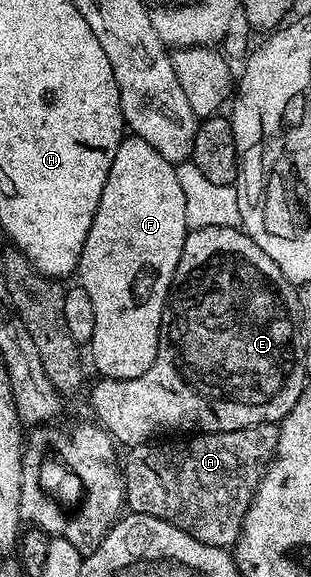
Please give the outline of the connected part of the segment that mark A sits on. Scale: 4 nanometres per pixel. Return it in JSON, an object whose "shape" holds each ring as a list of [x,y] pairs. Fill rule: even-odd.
{"shape":[[[256,424],[253,428],[244,428],[243,430],[231,430],[230,432],[202,432],[200,434],[190,435],[188,438],[177,438],[174,444],[161,444],[165,442],[150,442],[148,444],[137,444],[134,448],[128,449],[123,456],[123,475],[125,477],[125,499],[129,512],[142,512],[151,514],[160,520],[171,522],[179,526],[191,538],[203,542],[207,546],[228,549],[235,544],[237,537],[241,535],[241,523],[245,520],[245,515],[249,509],[249,503],[253,501],[253,493],[257,491],[257,485],[261,482],[261,477],[265,475],[265,470],[269,466],[277,451],[277,424]]]}

